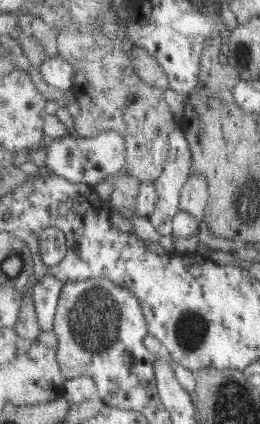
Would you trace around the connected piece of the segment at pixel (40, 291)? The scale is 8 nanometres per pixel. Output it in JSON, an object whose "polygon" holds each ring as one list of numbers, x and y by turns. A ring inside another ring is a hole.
{"polygon":[[46,275,36,281,33,287,31,295,38,316,38,323,43,332,53,330,53,322,62,285,62,281,54,277,54,275]]}

